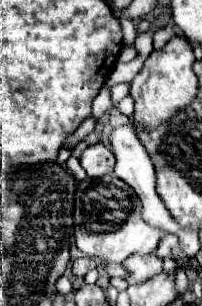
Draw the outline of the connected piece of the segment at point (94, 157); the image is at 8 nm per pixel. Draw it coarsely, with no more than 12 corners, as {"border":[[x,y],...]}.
{"border":[[101,142],[87,146],[79,162],[89,178],[111,174],[115,156]]}

